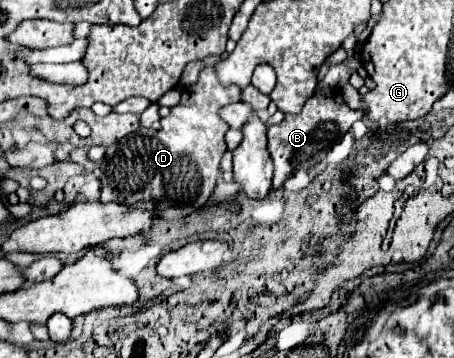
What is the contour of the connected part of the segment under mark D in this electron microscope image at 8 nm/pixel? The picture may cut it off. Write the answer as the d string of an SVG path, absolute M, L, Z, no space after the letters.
M206 67L200 73L198 83L184 89L180 103L162 119L158 131L142 127L106 149L104 161L100 163L100 201L118 205L152 201L154 217L164 221L178 221L200 211L218 183L220 161L226 153L224 135L228 123L218 111L238 99L240 89L234 85L222 87L214 77L214 67Z

